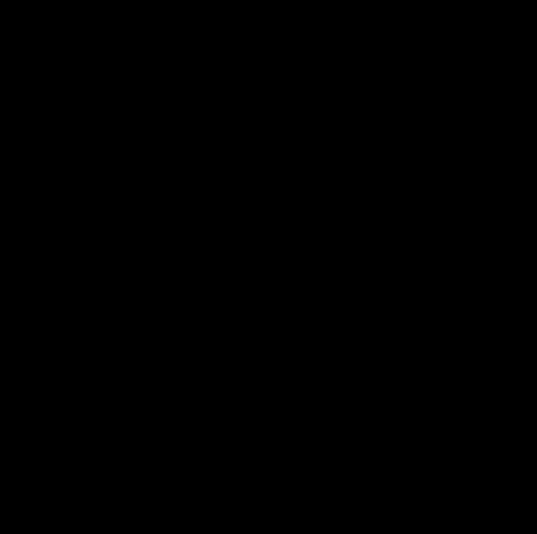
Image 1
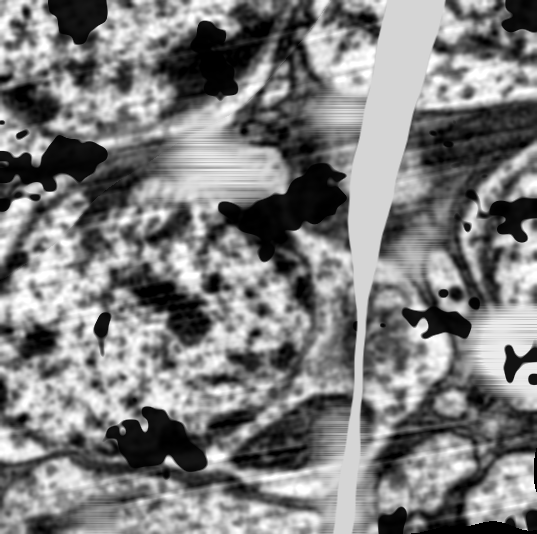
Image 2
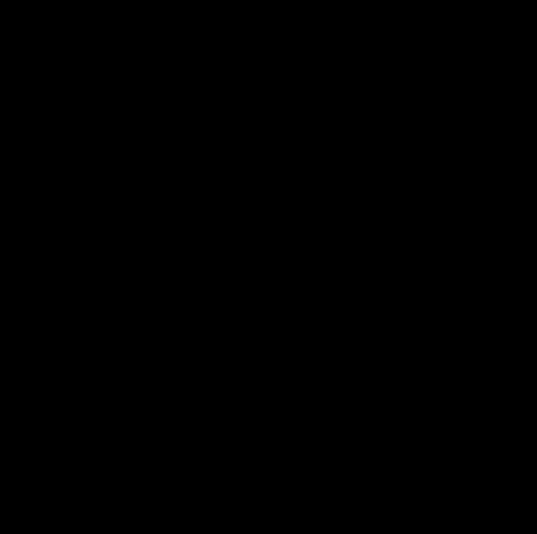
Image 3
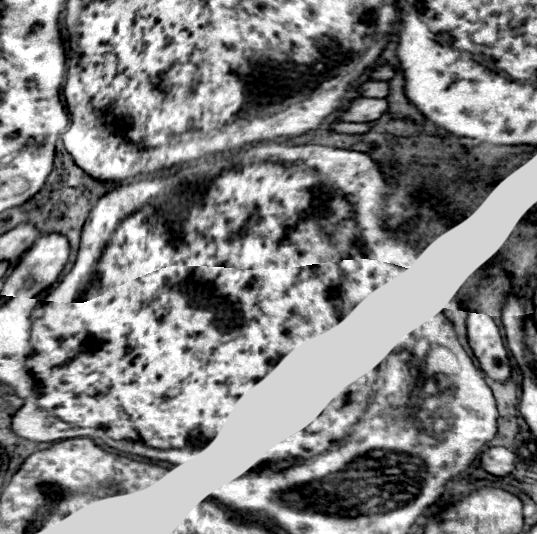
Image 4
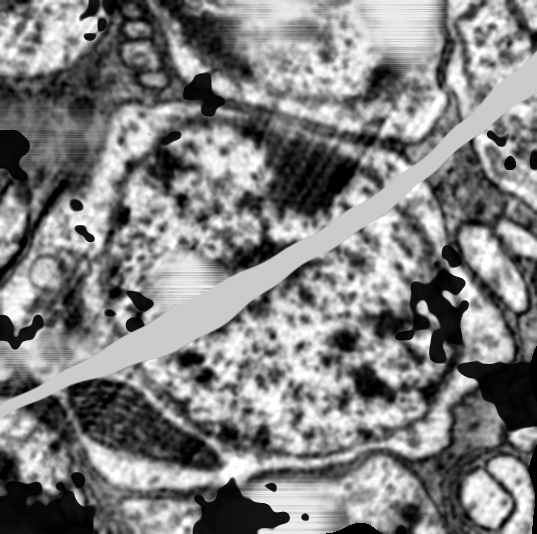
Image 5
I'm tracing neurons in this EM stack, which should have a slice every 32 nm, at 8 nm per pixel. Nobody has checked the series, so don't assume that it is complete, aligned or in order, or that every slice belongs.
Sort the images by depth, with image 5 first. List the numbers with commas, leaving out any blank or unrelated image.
5, 4, 2

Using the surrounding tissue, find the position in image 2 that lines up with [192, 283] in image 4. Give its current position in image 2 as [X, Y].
[146, 279]

